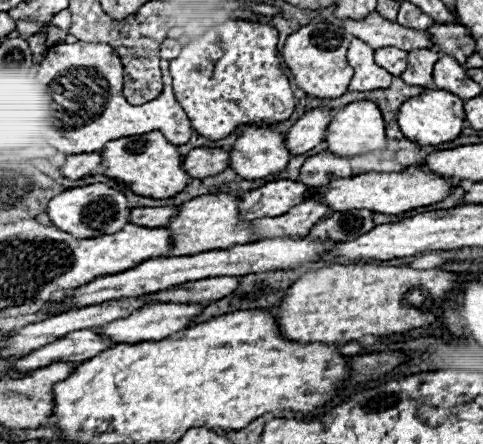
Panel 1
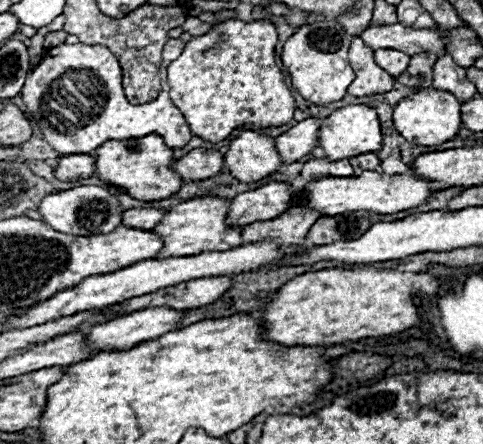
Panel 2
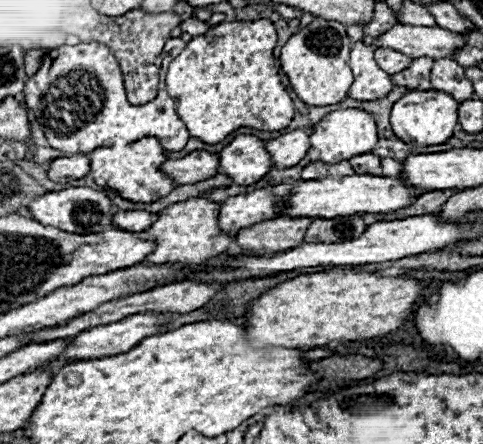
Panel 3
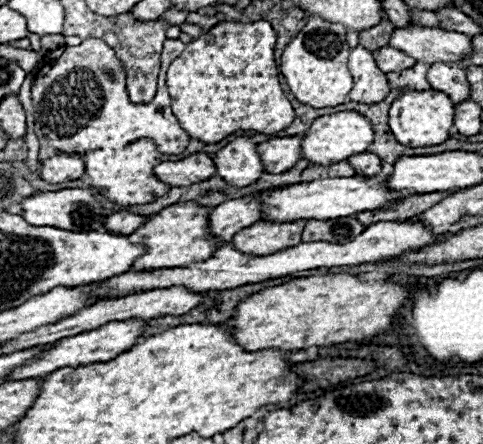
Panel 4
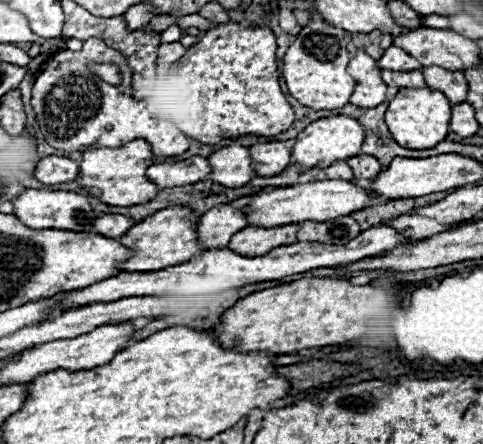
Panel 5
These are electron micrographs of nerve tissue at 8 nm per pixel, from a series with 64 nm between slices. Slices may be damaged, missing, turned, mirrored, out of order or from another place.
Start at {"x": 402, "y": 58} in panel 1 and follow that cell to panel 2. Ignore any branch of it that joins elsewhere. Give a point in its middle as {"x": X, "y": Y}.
{"x": 392, "y": 60}

